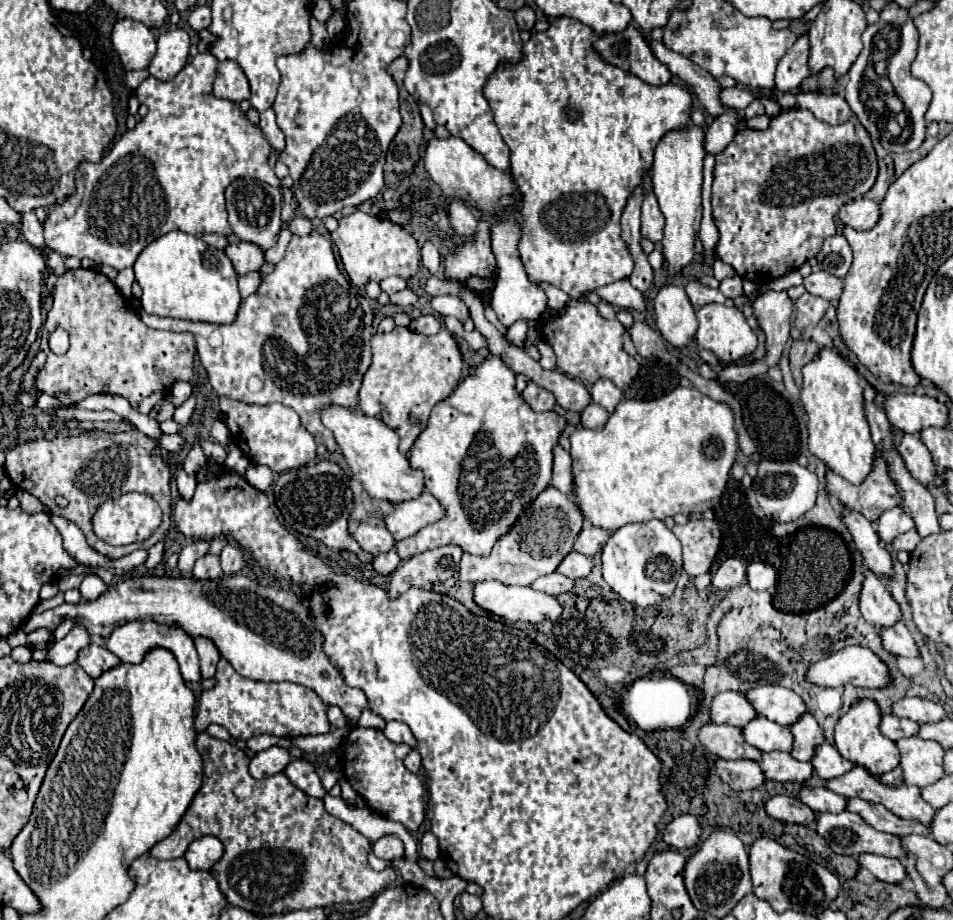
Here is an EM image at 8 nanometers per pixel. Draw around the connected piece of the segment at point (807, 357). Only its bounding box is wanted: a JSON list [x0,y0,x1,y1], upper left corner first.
[790,339,818,385]

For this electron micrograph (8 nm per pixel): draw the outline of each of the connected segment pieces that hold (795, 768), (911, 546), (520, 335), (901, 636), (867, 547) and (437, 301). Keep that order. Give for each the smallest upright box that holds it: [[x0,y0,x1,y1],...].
[[758,751,812,783],[892,529,920,553],[506,321,528,347],[880,621,918,657],[840,507,892,579],[432,295,468,323]]

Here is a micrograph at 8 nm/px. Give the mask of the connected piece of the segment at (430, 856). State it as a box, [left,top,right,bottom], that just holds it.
[420,831,438,861]

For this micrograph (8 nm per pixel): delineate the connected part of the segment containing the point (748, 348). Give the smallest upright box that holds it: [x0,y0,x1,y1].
[696,303,756,363]

